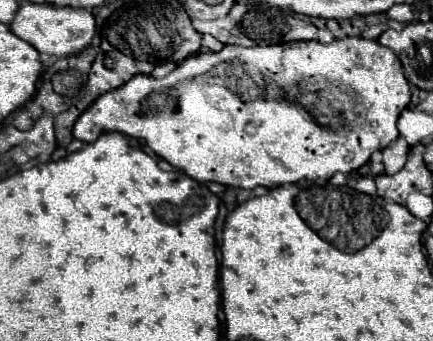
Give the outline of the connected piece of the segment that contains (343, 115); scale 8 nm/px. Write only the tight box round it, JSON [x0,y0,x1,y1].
[72,36,411,188]

